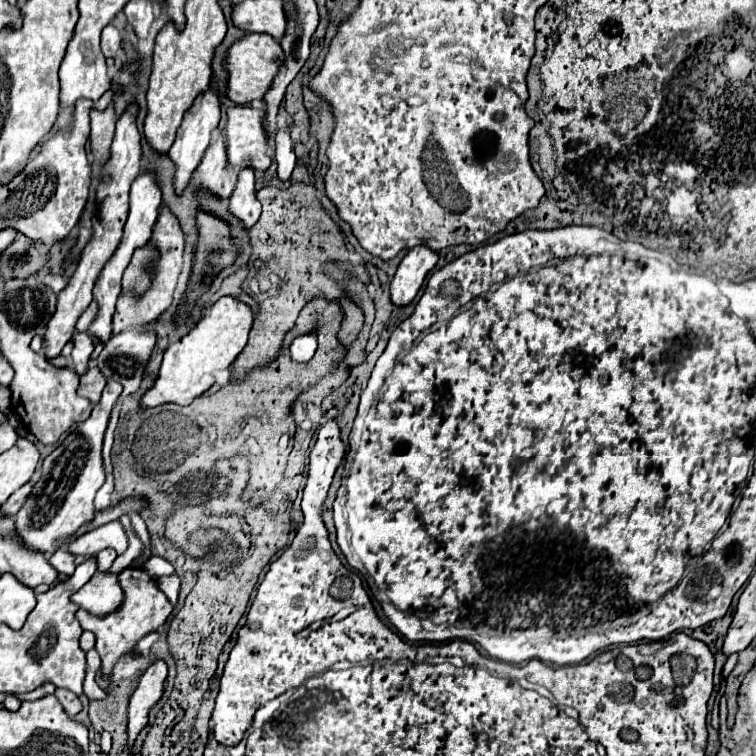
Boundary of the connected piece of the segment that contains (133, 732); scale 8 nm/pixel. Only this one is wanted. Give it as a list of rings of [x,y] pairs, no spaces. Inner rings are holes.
[[[155,660],[139,676],[139,684],[129,698],[129,726],[127,726],[127,734],[129,734],[127,746],[129,748],[133,748],[135,738],[147,726],[151,708],[161,700],[163,690],[165,690],[167,672],[169,672],[167,664],[163,660]]]

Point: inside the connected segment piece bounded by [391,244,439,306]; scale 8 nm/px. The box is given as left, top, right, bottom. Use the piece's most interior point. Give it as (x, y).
(418, 262)

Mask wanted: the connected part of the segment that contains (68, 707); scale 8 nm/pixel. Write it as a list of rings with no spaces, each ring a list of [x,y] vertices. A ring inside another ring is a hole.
[[[57,688],[55,696],[61,702],[61,706],[63,706],[63,710],[67,712],[69,718],[73,718],[77,712],[81,712],[81,702],[79,702],[79,698],[73,692],[69,692],[65,688]]]

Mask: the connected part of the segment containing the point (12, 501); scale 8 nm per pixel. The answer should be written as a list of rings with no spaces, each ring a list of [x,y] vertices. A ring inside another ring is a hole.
[[[31,480],[31,482],[27,482],[25,486],[21,486],[17,492],[13,492],[13,494],[11,494],[11,498],[1,506],[1,514],[7,514],[7,516],[17,514],[17,510],[23,506],[25,498],[29,496],[29,490],[33,490],[33,488],[31,488],[33,484],[35,484],[35,482]]]

